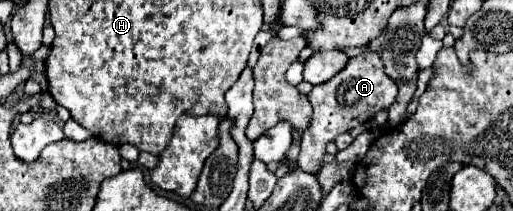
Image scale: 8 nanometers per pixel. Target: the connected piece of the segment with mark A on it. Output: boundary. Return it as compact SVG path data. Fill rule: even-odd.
M361 52L353 56L337 76L333 76L323 84L313 86L313 90L307 96L313 106L313 118L301 140L301 152L297 164L301 170L315 174L321 168L319 164L325 156L327 142L335 140L339 134L349 132L359 124L365 124L379 110L389 108L397 98L397 84L383 72L383 60L379 58L379 54Z

